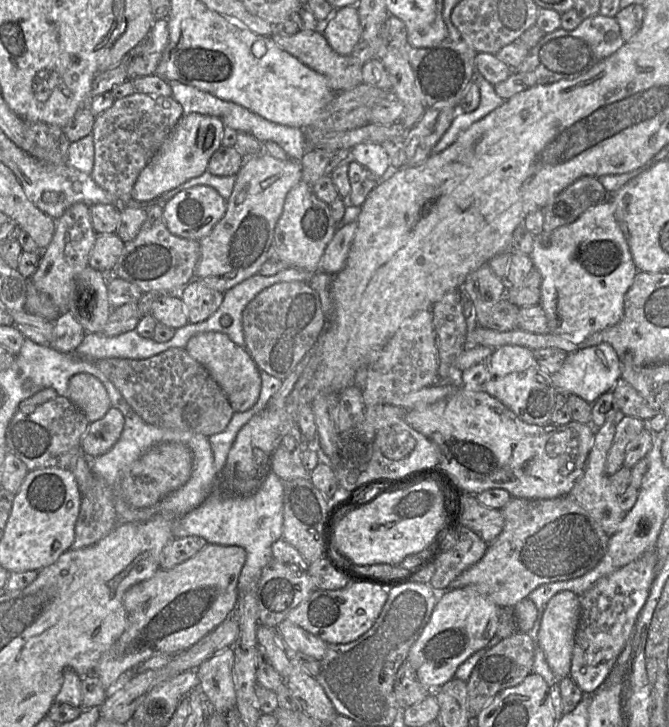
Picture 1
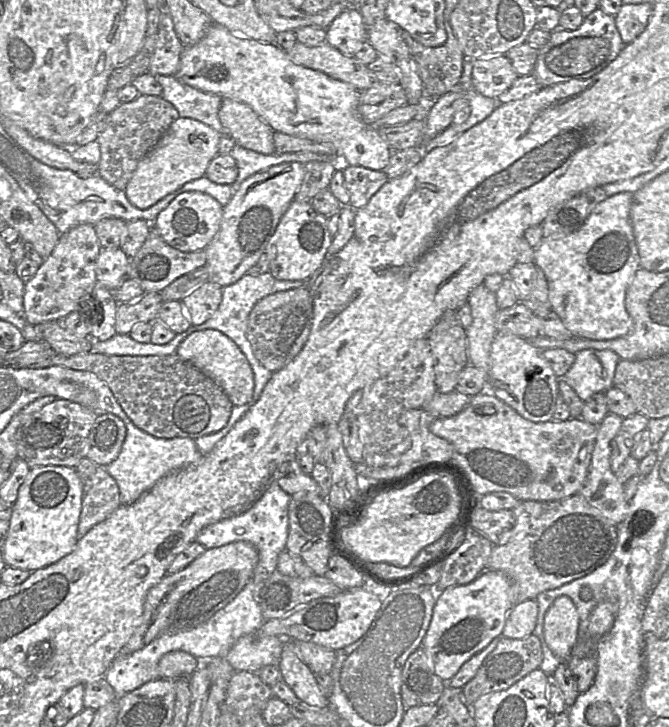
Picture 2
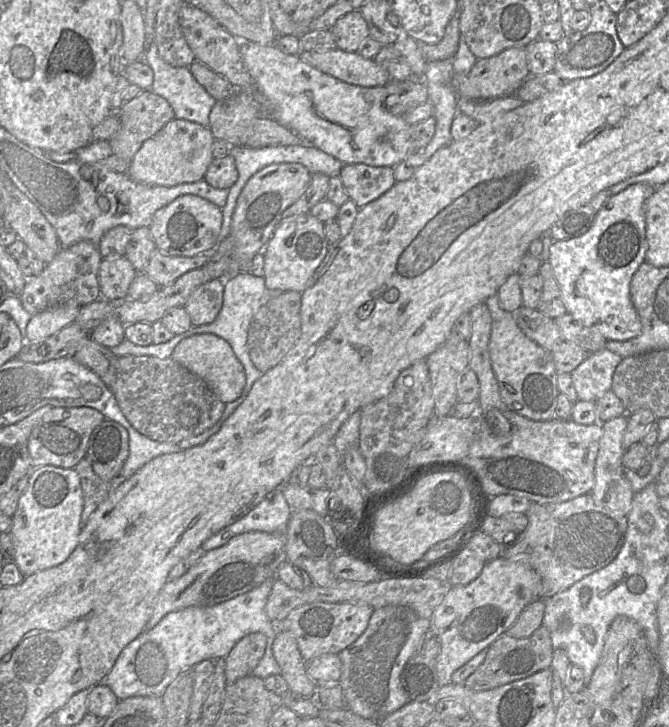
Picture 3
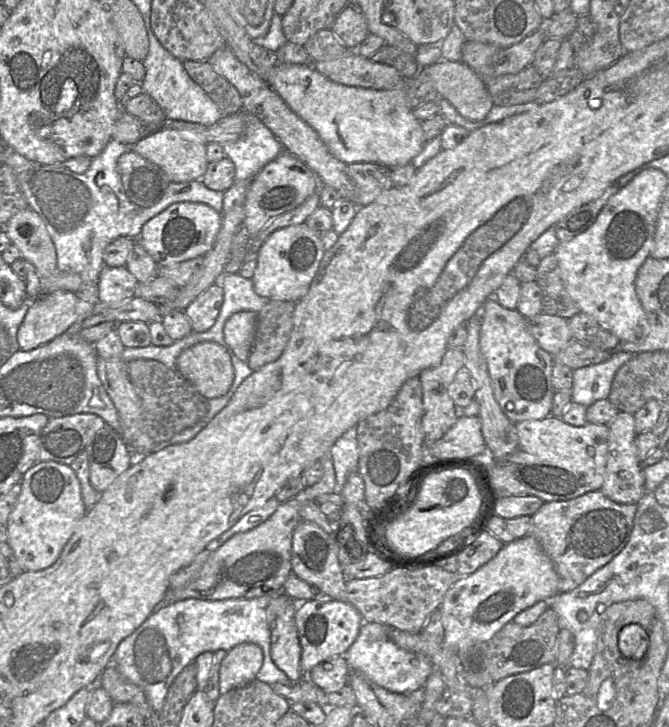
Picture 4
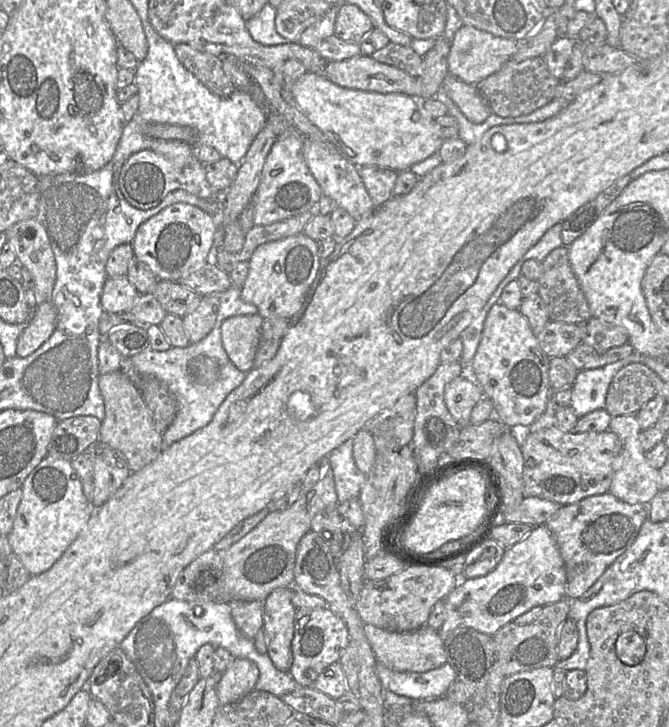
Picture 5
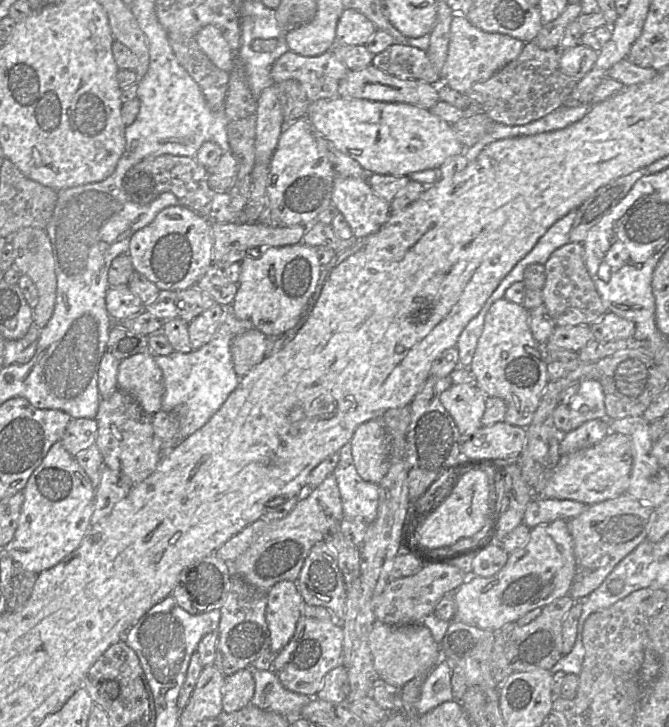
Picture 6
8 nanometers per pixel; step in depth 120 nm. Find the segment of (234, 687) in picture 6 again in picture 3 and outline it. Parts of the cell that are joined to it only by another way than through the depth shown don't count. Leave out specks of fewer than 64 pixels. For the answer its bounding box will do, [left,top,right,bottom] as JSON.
[225,632,267,684]

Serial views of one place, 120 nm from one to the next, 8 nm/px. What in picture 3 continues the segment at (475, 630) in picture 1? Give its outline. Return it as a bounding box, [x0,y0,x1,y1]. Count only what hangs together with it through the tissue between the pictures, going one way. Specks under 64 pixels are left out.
[430,556,541,686]

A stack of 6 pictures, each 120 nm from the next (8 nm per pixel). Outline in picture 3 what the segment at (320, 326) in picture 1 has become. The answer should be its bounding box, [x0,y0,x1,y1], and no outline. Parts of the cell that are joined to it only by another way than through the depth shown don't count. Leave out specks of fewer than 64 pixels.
[247,292,301,373]

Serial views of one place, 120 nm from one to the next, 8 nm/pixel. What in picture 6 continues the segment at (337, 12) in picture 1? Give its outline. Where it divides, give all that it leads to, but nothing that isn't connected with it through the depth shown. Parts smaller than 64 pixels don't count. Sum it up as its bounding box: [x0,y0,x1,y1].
[336,8,377,45]

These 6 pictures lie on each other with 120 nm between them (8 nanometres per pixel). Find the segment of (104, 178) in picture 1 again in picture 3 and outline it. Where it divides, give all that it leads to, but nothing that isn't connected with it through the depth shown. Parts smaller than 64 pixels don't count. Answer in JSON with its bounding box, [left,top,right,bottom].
[109,90,175,164]

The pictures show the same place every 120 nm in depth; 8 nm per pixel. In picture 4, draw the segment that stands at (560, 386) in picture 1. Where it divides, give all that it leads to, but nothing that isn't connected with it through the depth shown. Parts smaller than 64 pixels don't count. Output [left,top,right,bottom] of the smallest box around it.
[572,350,633,407]

